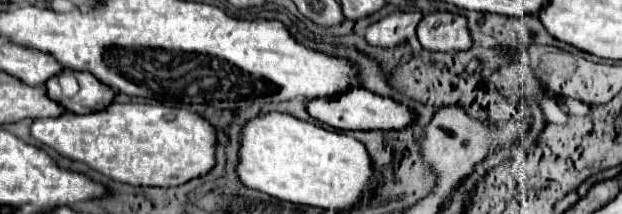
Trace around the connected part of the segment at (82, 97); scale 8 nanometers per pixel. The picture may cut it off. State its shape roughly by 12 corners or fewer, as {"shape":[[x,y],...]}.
{"shape":[[74,71],[80,91],[62,95],[52,77],[48,95],[70,113],[94,113],[112,105],[116,91],[88,71]]}

